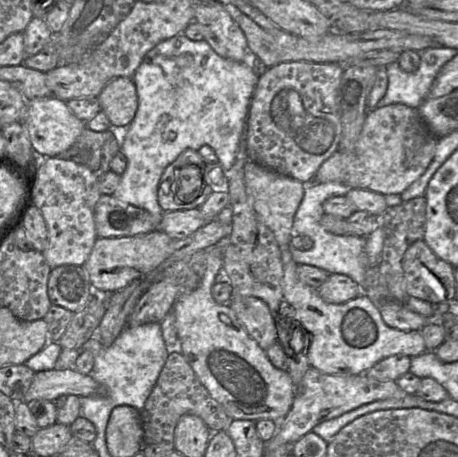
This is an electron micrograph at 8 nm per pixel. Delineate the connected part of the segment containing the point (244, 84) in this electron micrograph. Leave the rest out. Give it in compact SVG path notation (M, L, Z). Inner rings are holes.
M179 33L165 39L148 51L131 77L136 88L138 107L135 117L121 135L120 151L127 158L127 168L112 194L121 202L148 211L159 226L165 213L158 203L158 186L164 169L184 150L199 150L208 145L215 151L220 166L228 171L235 163L252 95L259 78L259 65L250 56L248 61L233 61L218 55L205 41L193 41Z

